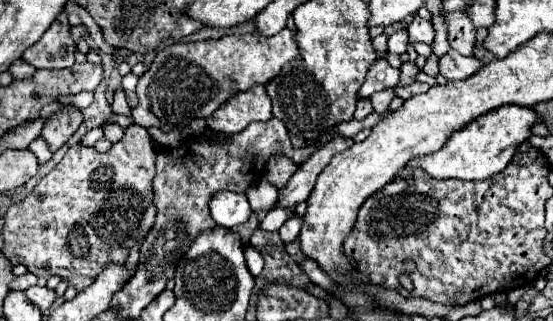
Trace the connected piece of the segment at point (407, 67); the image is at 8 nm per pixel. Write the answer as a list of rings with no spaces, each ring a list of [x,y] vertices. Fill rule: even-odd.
[[[405,62],[401,66],[401,78],[399,78],[399,84],[397,86],[407,86],[407,84],[413,84],[417,80],[417,74],[421,70],[415,66],[415,62]]]

